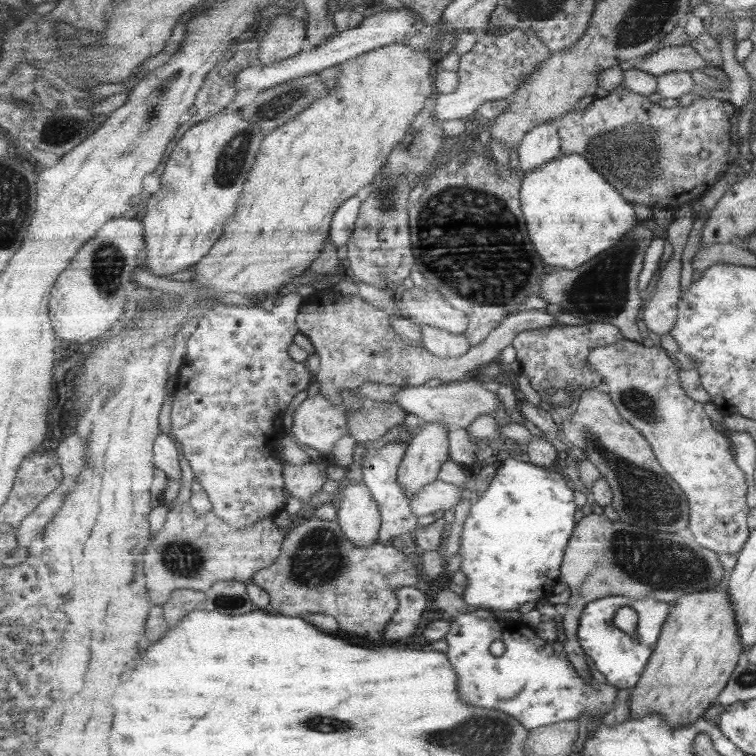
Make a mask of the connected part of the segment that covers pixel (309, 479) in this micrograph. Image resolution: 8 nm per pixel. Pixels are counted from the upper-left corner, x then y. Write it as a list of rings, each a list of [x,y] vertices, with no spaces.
[[[312,461],[302,465],[293,462],[285,465],[285,477],[291,495],[301,502],[310,502],[328,482],[328,464]]]

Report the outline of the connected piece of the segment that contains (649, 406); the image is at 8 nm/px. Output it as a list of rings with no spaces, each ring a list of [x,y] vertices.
[[[623,338],[614,344],[609,344],[608,346],[600,346],[591,350],[587,356],[588,362],[594,367],[594,370],[602,377],[603,389],[605,389],[610,395],[611,401],[617,408],[622,418],[625,418],[636,430],[640,431],[640,434],[646,438],[652,447],[655,457],[658,459],[660,466],[670,475],[672,480],[675,480],[682,492],[686,495],[689,506],[689,529],[691,530],[694,540],[704,548],[714,551],[717,554],[738,554],[746,539],[749,537],[749,526],[747,525],[747,516],[749,513],[749,506],[747,505],[746,495],[748,492],[748,483],[745,472],[736,464],[733,455],[733,448],[731,442],[727,435],[722,435],[720,431],[716,431],[712,426],[712,419],[706,415],[702,403],[694,401],[692,398],[688,397],[684,390],[680,386],[680,375],[676,364],[672,362],[671,354],[666,352],[657,343],[652,347],[643,345],[640,342],[634,342],[632,340],[626,340]]]

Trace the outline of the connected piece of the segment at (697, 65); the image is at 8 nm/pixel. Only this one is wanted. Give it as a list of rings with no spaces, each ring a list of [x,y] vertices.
[[[690,45],[666,46],[644,59],[633,61],[637,69],[658,77],[667,72],[702,70],[708,64]]]

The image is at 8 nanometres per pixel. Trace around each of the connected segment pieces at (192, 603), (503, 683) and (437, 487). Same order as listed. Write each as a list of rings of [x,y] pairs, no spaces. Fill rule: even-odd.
[[[179,589],[173,593],[170,603],[166,603],[165,616],[170,626],[178,626],[184,618],[196,610],[207,610],[206,591],[193,589]]]
[[[462,614],[453,618],[452,622],[452,630],[446,638],[449,643],[447,654],[460,679],[461,697],[469,705],[509,714],[510,718],[517,719],[522,724],[522,728],[530,731],[540,726],[557,726],[562,721],[578,722],[584,712],[588,713],[586,716],[589,720],[601,720],[616,702],[618,688],[608,682],[586,682],[563,654],[557,654],[552,642],[538,637],[535,629],[521,624],[520,621],[510,622],[499,618],[484,620],[474,614]],[[494,640],[504,642],[505,652],[502,656],[496,657],[490,653],[489,648]]]
[[[439,478],[412,497],[413,509],[418,516],[436,515],[448,508],[454,508],[459,502],[467,499],[467,494],[467,491],[454,483]]]

